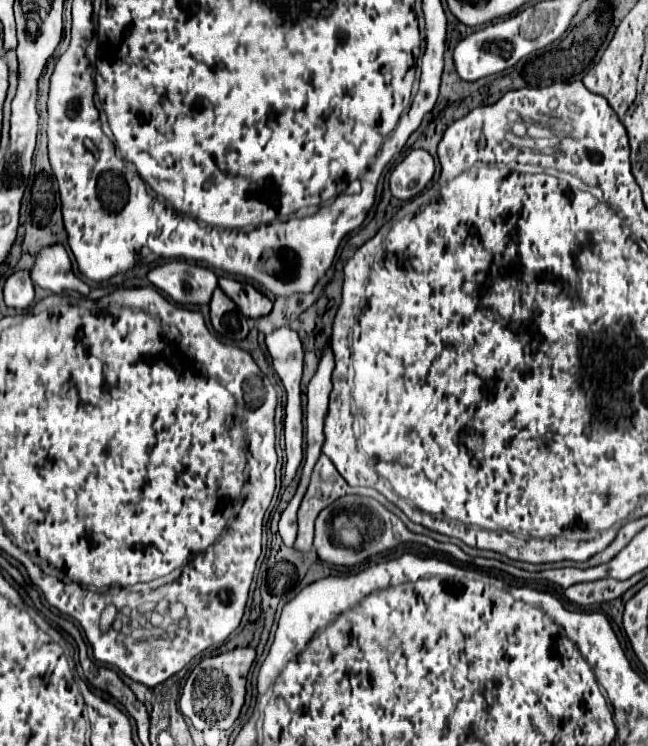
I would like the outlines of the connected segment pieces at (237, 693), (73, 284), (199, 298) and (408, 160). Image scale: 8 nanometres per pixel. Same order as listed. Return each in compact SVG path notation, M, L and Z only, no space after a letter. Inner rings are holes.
M236 648L232 652L224 652L214 658L204 658L190 672L184 692L180 696L180 710L186 718L192 720L196 730L204 728L228 730L236 722L246 696L246 674L254 658L256 658L254 648Z
M52 244L38 250L34 266L30 270L30 278L34 284L54 294L76 290L88 296L90 292L90 286L72 272L70 256L66 254L62 244Z
M174 260L152 268L148 280L180 304L208 304L218 286L218 276L210 268L186 260Z
M412 150L390 174L390 192L398 200L418 196L434 176L434 158L426 150Z

